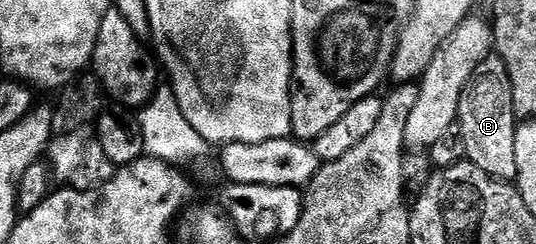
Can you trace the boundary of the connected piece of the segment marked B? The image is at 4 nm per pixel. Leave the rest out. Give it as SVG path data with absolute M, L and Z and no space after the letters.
M489 55L476 67L474 76L462 91L458 108L457 125L464 131L464 143L468 146L466 160L480 171L492 175L497 181L513 182L516 167L516 114L512 95L512 79L508 67L497 55Z

